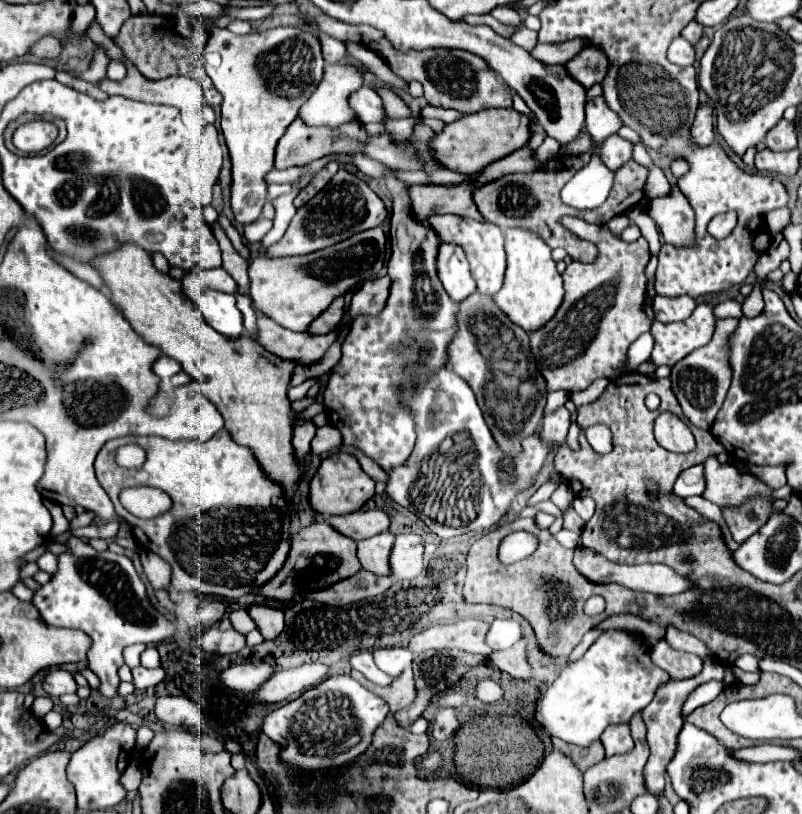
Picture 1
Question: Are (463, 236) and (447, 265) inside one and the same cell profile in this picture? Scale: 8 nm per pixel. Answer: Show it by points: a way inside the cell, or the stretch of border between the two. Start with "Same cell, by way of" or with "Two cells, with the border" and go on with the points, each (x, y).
Two cells, with the border (441, 241), (457, 244), (461, 246), (461, 249), (464, 249), (472, 278), (477, 284), (477, 291)

